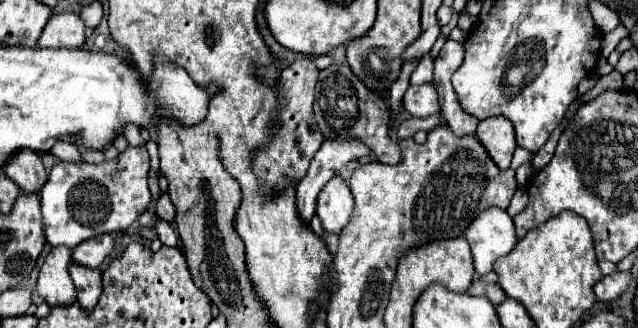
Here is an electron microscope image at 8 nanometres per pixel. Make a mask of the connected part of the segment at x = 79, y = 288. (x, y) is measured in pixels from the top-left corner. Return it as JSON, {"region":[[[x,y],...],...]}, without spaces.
{"region":[[[69,264],[69,276],[75,284],[77,300],[81,308],[91,310],[101,294],[101,270],[99,268],[85,268],[81,264]]]}

